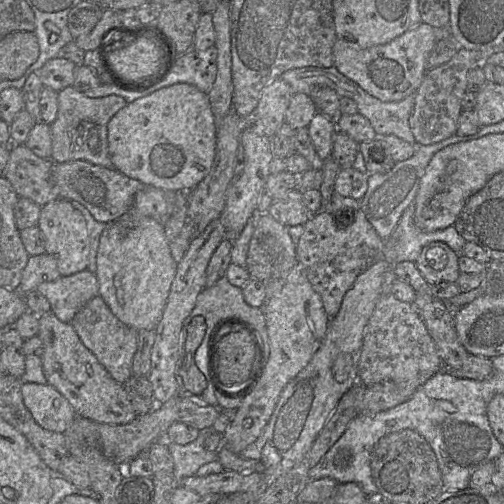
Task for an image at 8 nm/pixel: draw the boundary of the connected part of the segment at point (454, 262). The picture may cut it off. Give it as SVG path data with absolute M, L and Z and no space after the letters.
M433 242L423 248L415 262L421 275L430 285L442 282L456 283L461 272L458 265L459 254L443 242Z

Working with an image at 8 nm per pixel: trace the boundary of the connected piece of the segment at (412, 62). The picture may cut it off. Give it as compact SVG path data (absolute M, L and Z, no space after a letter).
M422 22L389 43L367 49L359 48L352 41L337 38L332 48L334 67L378 100L400 101L414 94L422 83L428 57L438 39L439 32Z

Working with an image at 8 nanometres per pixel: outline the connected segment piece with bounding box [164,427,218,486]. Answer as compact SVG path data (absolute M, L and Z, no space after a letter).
M213 427L202 429L199 431L198 437L186 445L176 444L164 439L173 459L177 486L182 479L196 476L198 469L204 464L217 460L218 453L216 451L209 452L204 448L206 437L215 432Z

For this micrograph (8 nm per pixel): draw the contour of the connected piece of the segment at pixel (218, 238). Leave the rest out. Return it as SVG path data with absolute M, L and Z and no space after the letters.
M219 218L213 220L201 234L194 237L184 257L178 263L166 306L155 328L156 335L151 349L151 369L147 378L151 382L156 404L163 404L171 398L180 395L175 375L182 356L181 330L184 320L195 307L199 294L206 287L206 269L208 263L212 254L224 238L225 228L222 222Z

